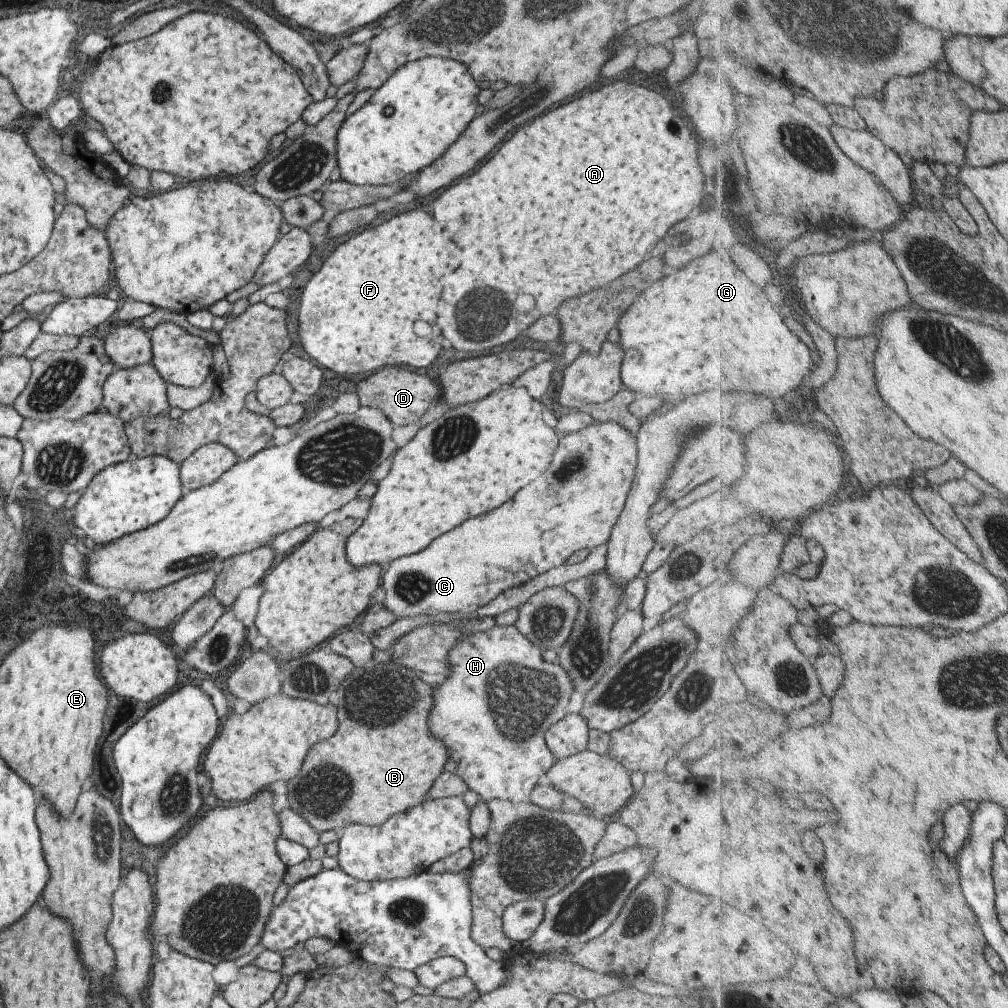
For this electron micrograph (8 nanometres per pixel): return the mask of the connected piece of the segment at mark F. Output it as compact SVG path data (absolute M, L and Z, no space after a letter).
M410 210L403 214L398 214L389 218L389 221L383 222L373 228L367 228L351 238L347 238L345 242L341 242L339 246L329 254L329 257L323 262L321 268L312 276L308 284L303 288L301 292L301 298L299 298L299 306L297 310L298 330L297 337L301 348L307 353L312 360L315 360L319 366L323 366L335 374L367 374L367 372L373 372L387 366L409 366L409 368L425 368L438 358L439 351L441 350L441 332L435 324L435 314L433 314L433 308L435 308L435 302L439 300L439 294L441 294L441 284L439 280L437 282L413 282L411 278L413 276L419 276L419 272L415 274L415 264L417 264L417 256L419 256L419 248L423 246L421 238L423 234L421 232L431 232L431 216L425 214L423 210Z

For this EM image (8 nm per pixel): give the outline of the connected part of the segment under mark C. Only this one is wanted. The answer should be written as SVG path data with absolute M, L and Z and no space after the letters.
M595 422L575 433L569 433L567 436L563 436L558 440L557 448L551 456L551 462L549 466L545 468L545 472L533 482L533 484L527 484L525 488L521 488L515 496L511 496L511 500L503 502L501 506L497 506L495 510L483 514L483 516L475 516L475 518L469 518L465 520L465 524L459 524L457 528L451 528L449 532L441 534L439 538L435 538L427 548L423 548L421 552L413 554L413 556L405 556L399 559L393 560L393 562L387 564L381 573L380 586L383 587L382 606L387 608L388 612L396 618L409 618L409 617L421 617L428 621L434 619L446 619L448 614L471 614L475 612L477 608L485 606L488 602L491 602L497 596L501 594L503 590L511 588L511 586L521 586L523 582L531 580L533 576L553 568L553 566L559 566L563 564L567 558L571 557L571 554L578 552L579 550L591 549L600 544L607 543L610 538L611 530L614 528L616 521L619 519L621 512L623 511L627 494L629 493L636 468L636 442L635 436L631 432L627 432L627 428L623 428L621 424L615 424L615 422Z

